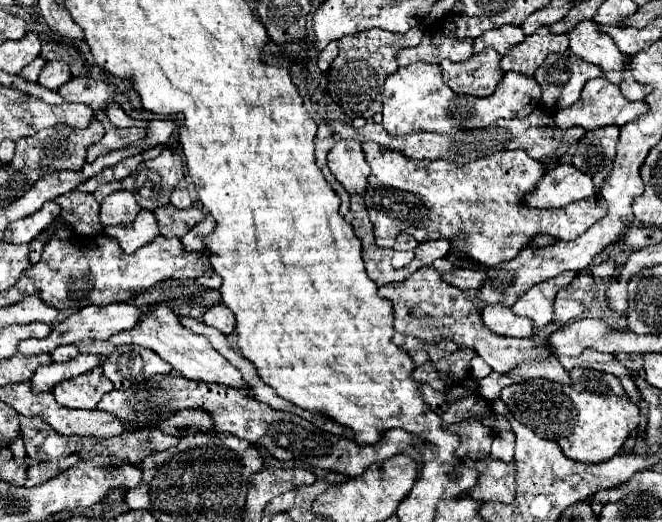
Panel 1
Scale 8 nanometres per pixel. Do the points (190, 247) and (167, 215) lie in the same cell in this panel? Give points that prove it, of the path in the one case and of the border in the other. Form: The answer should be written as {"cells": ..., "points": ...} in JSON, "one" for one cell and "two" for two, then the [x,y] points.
{"cells":"two","points":[[180,238],[183,237],[183,235],[186,235],[194,226],[197,226],[197,223],[203,221],[203,219],[205,219],[206,217],[206,213]]}

